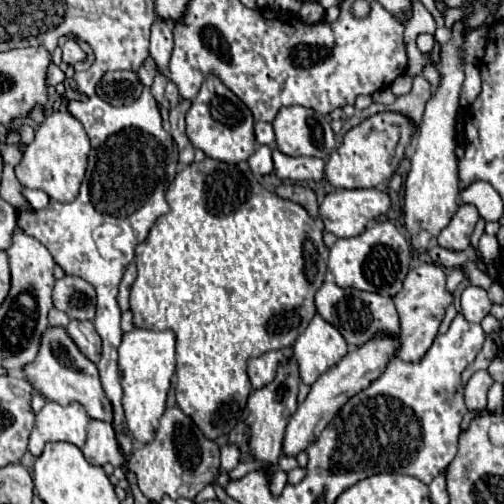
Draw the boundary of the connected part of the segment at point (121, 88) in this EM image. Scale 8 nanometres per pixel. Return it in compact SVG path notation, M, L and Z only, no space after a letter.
M109 71L101 83L97 85L97 95L119 107L119 105L131 105L139 99L143 89L143 83L139 81L135 71Z

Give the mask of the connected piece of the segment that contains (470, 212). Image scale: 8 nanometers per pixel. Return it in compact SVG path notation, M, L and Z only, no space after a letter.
M459 205L449 225L437 235L437 243L451 251L463 251L469 247L469 237L477 225L479 213L473 205Z

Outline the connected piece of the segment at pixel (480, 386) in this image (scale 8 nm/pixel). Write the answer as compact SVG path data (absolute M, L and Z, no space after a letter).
M489 371L473 373L473 377L465 387L465 403L471 411L487 407L487 391L491 385L493 385L493 377L489 375Z

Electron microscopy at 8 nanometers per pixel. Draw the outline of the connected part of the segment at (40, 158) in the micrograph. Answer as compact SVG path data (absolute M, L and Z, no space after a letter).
M55 111L45 117L45 121L37 127L33 143L25 149L23 161L17 165L15 173L23 187L41 189L51 199L71 201L79 193L81 181L87 169L89 155L89 139L83 131L83 125L77 119L71 119L67 111Z

